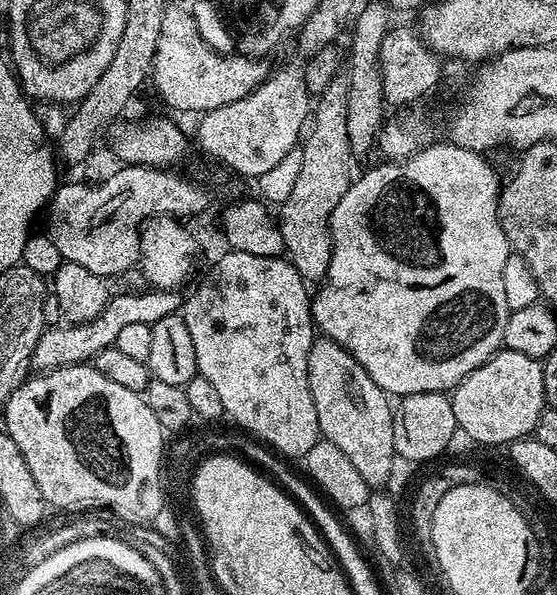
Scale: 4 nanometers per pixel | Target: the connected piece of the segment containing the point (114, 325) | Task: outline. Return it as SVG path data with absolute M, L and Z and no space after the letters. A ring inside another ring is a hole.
M177 290L126 291L123 295L111 294L109 305L92 321L72 323L62 327L47 326L42 336L34 343L34 351L30 354L29 366L35 372L55 371L61 367L76 367L89 364L101 351L114 346L116 336L127 325L144 325L160 321L160 317L175 314L181 308L184 299Z

